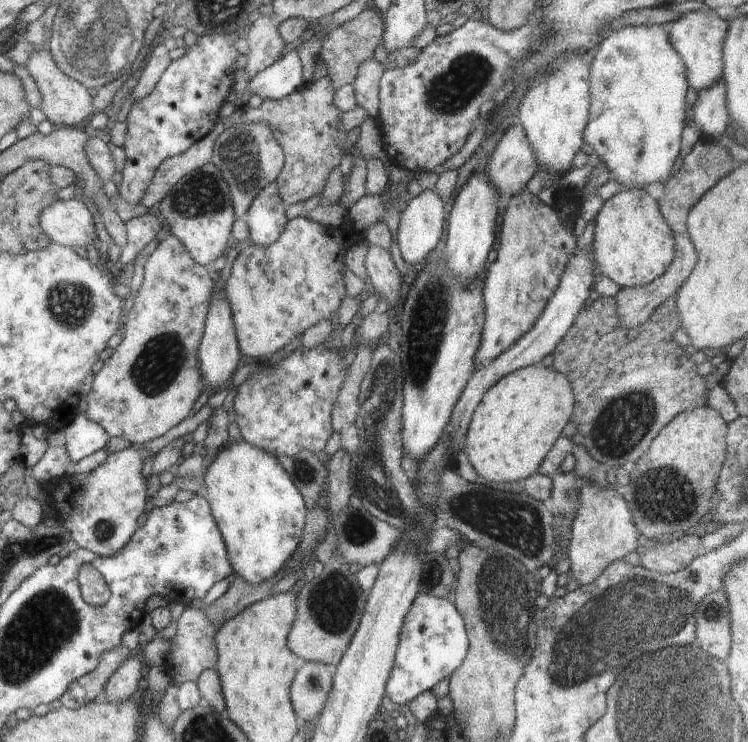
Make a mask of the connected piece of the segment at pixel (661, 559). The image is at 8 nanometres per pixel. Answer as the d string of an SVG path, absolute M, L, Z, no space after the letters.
M695 534L681 536L673 542L668 539L667 544L665 540L662 542L662 550L650 550L640 556L640 566L652 572L674 574L690 566L692 560L704 552L703 544Z

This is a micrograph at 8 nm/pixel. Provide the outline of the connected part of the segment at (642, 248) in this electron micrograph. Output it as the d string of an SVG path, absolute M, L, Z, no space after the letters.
M644 188L624 189L605 200L596 216L596 229L593 238L594 262L604 277L612 279L622 289L635 288L650 284L655 278L662 276L666 268L674 260L674 232L670 230L670 224L664 220L658 202L654 200Z

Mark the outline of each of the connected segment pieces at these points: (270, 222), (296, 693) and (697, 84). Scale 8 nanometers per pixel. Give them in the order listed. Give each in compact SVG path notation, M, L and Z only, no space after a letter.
M276 180L257 193L244 217L254 244L264 248L274 244L286 228L287 208L288 205L280 198Z
M305 662L290 685L290 702L300 722L316 721L330 692L334 668L322 662Z
M705 6L699 11L683 14L682 18L670 24L667 29L670 45L684 62L688 87L700 93L722 80L722 52L729 24L716 11Z

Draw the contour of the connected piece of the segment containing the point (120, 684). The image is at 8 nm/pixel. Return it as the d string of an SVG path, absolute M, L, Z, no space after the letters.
M137 653L127 659L111 676L105 685L108 701L128 701L137 693L138 683L144 676L143 664Z

